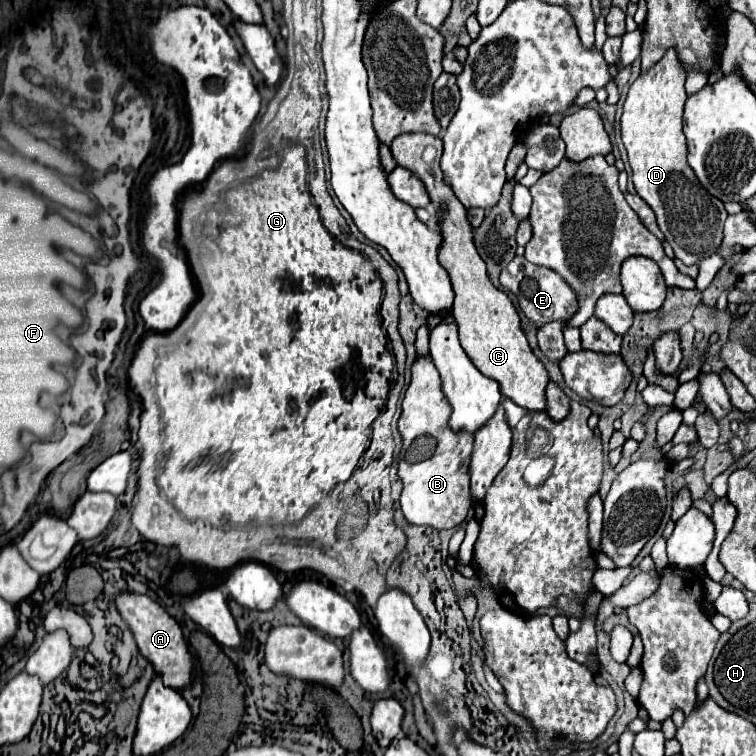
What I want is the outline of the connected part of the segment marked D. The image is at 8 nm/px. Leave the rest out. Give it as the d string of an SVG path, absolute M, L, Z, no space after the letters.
M669 49L657 65L629 87L621 115L621 137L639 197L657 215L657 225L673 247L675 257L685 265L693 265L719 249L727 211L717 197L705 191L687 163L687 145L681 131L683 105L687 101L683 83L685 71L681 69L675 49Z

